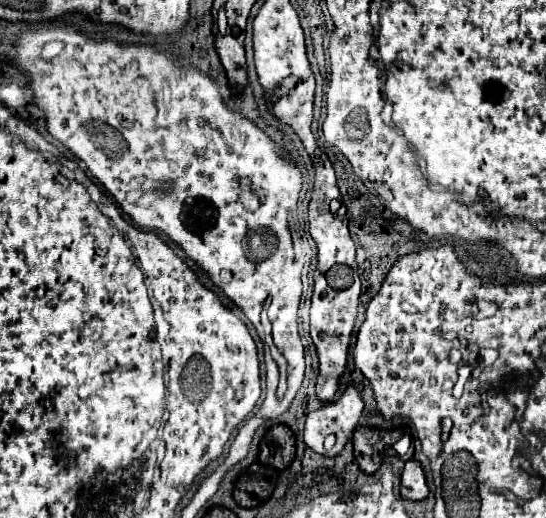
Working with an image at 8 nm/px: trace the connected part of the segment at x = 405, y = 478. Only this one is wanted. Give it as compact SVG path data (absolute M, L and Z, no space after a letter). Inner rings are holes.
M408 460L402 472L402 496L408 500L424 500L428 496L428 484L420 462Z

